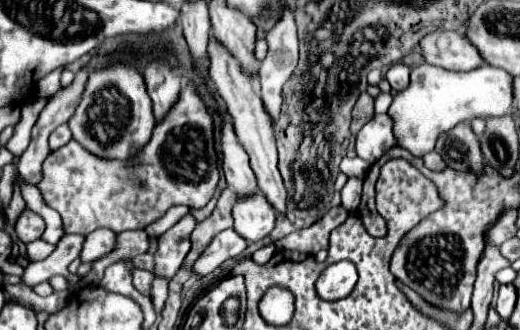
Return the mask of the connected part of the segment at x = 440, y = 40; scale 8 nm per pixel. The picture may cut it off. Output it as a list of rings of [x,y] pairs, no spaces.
[[[435,31],[419,41],[425,63],[449,71],[469,71],[485,65],[469,39],[459,31]]]

